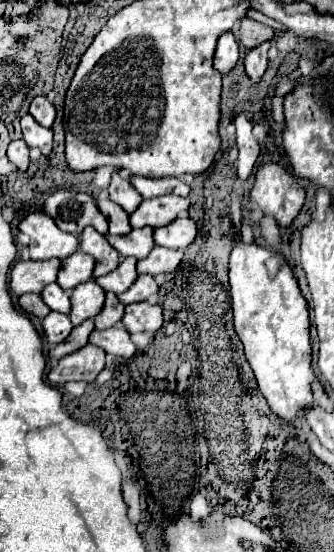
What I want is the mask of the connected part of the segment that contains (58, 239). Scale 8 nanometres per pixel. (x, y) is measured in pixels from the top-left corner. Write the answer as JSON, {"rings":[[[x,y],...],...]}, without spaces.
{"rings":[[[42,211],[26,215],[20,221],[18,229],[30,237],[28,249],[30,249],[30,257],[34,261],[44,261],[44,259],[52,259],[52,257],[66,259],[80,249],[78,237],[58,229],[58,225],[52,221],[52,217],[48,217]]]}

